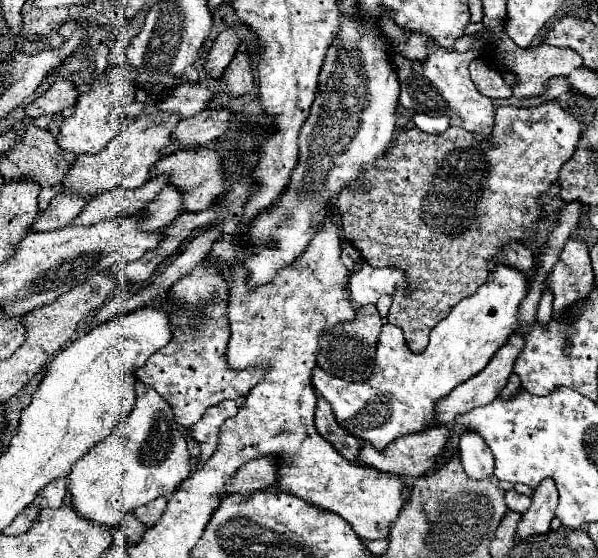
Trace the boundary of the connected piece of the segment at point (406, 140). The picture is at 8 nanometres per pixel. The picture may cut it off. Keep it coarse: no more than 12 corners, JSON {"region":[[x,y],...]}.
{"region":[[498,107],[488,139],[400,129],[344,239],[400,267],[414,353],[530,241],[582,115]]}

